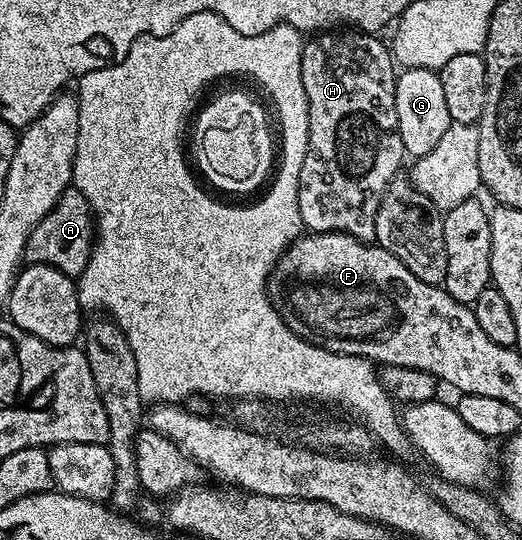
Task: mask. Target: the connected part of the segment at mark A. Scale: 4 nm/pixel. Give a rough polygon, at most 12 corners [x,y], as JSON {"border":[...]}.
{"border":[[72,187],[29,235],[28,262],[78,279],[95,214]]}

